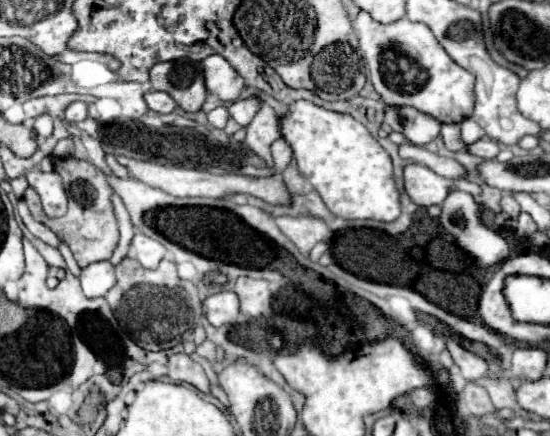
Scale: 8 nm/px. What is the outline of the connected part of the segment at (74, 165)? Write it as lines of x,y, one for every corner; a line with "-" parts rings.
57,158
57,160
53,160
53,170
59,172
59,176
65,184
69,210
61,218
45,216
45,212
41,208
31,204
33,200
37,200
37,192
33,188
27,188
25,200
27,200
27,206
33,214
33,218
43,222
47,228
51,228
59,238
63,238
67,242
67,246
71,248
71,252
81,268
85,268
93,262
109,260
117,242
119,242
119,228
117,228
117,218
113,214
111,188
107,184
105,174
97,166
93,166
91,162
77,160
77,158

